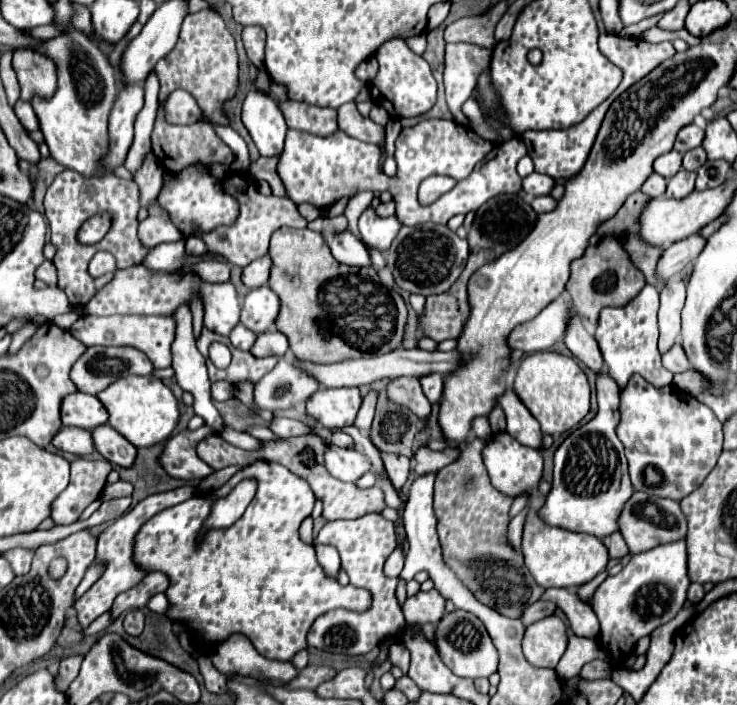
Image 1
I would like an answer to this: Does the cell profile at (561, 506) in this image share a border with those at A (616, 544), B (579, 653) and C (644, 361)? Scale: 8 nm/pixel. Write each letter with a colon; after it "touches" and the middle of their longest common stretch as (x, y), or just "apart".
A: touches (610, 534)
B: apart
C: touches (612, 378)

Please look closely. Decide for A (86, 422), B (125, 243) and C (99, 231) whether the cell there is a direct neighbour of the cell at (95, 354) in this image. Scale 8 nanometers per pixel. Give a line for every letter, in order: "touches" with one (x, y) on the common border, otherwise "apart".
A: touches (87, 393)
B: apart
C: apart

